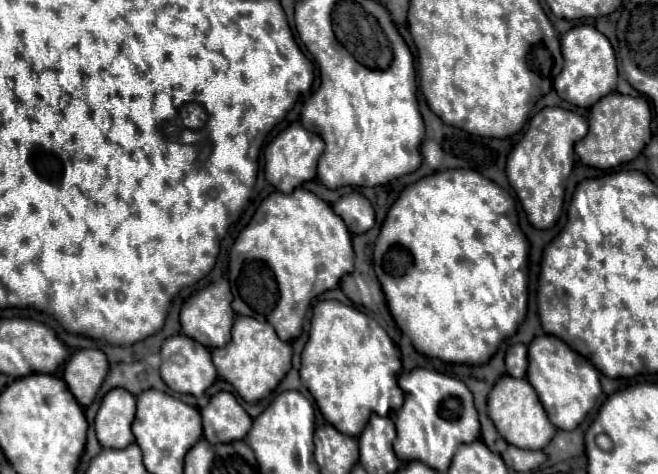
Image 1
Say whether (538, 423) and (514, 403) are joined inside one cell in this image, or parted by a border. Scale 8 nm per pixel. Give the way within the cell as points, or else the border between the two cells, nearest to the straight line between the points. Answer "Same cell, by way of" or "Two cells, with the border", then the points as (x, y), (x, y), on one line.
Same cell, by way of (539, 420), (523, 421)

